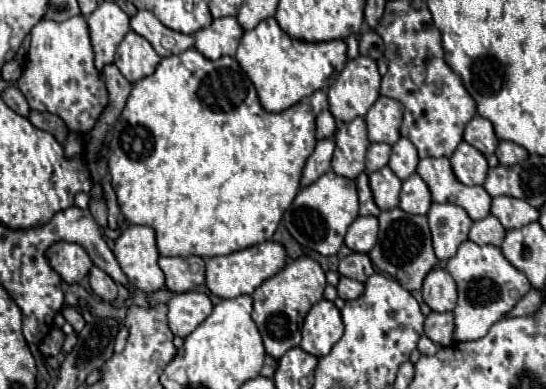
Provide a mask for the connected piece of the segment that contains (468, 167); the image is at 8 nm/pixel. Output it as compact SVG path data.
M461 141L451 157L453 171L463 185L483 185L489 165L481 151L471 147L469 143Z

